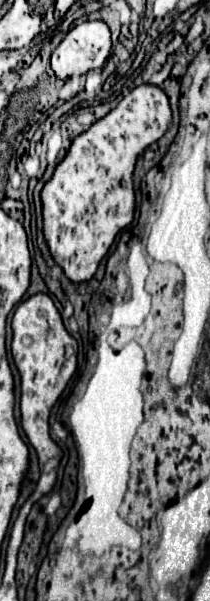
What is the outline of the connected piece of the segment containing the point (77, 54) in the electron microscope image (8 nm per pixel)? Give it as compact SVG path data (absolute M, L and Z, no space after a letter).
M95 20L95 22L83 22L75 26L63 40L61 44L53 50L51 54L51 68L59 80L71 78L71 76L83 76L93 68L101 68L103 62L107 60L111 50L111 32L105 22Z

